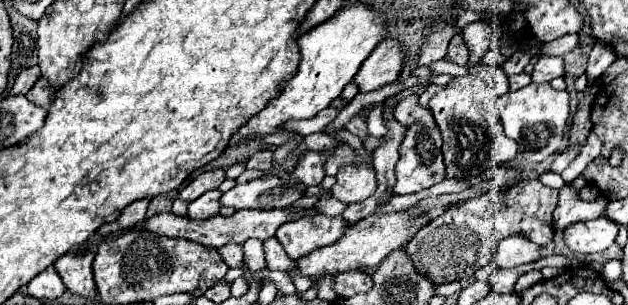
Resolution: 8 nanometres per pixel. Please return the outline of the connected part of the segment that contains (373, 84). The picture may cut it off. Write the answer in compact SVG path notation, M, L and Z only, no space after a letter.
M384 39L378 47L370 53L370 59L362 63L354 83L358 85L360 93L376 91L388 83L398 79L398 71L402 71L402 57L404 49L394 39Z

